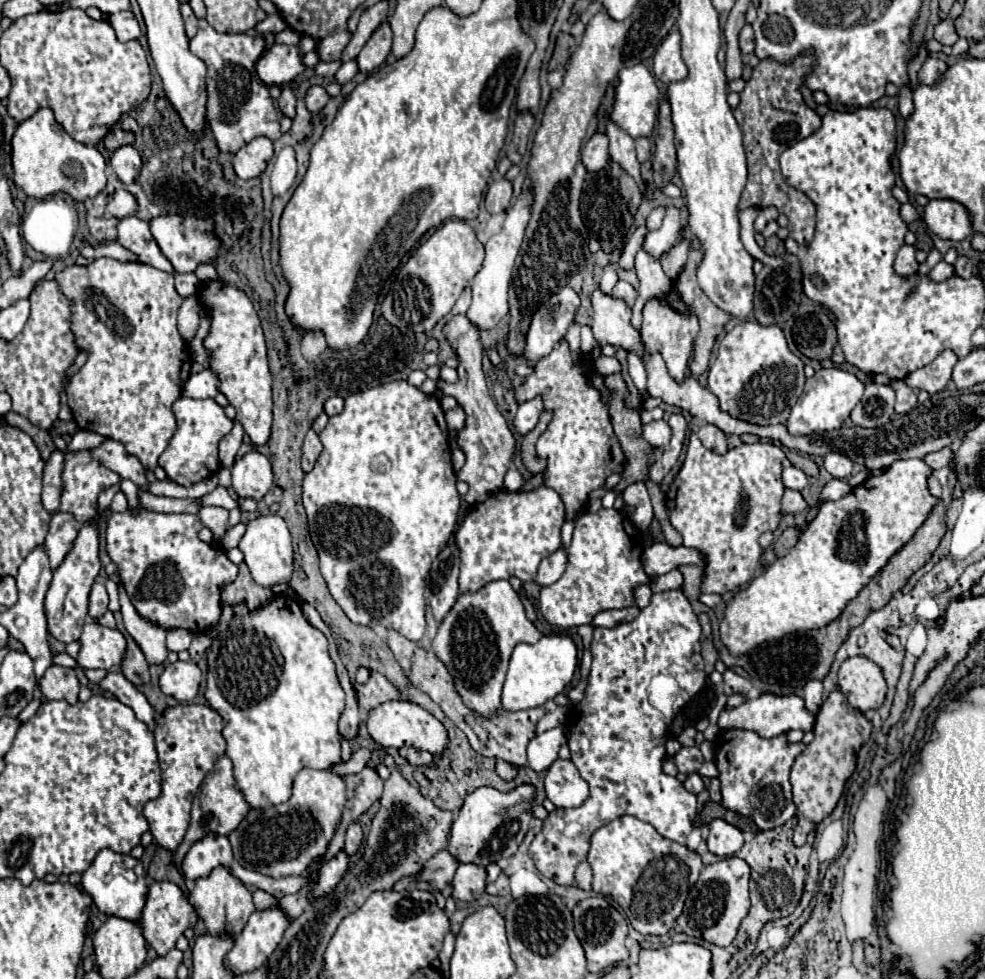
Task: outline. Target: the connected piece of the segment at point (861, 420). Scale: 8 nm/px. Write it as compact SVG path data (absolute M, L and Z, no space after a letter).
M869 382L861 402L853 408L851 420L861 428L881 428L891 420L895 406L895 390L891 386L877 386Z

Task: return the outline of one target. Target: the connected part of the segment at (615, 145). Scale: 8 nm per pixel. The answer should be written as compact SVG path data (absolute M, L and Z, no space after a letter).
M613 122L607 124L607 136L609 136L611 160L617 162L639 186L643 185L643 179L639 174L639 162L635 158L635 142L633 142L633 138Z

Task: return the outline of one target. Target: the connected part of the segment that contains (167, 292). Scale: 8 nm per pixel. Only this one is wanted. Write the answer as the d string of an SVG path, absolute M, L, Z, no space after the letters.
M97 258L87 266L73 264L63 268L55 274L55 282L71 304L71 330L75 334L77 348L87 352L85 366L69 380L67 386L73 420L81 430L91 430L121 442L147 470L155 470L159 456L177 428L171 406L181 398L183 384L191 370L189 346L177 330L177 310L183 298L173 286L173 274L141 262Z

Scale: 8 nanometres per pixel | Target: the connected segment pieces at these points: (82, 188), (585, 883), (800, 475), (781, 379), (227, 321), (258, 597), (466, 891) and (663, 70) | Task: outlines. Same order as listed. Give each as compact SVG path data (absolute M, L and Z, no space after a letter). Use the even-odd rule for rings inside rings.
M49 108L37 110L29 120L21 122L17 126L17 132L13 136L13 182L33 198L45 198L59 192L69 194L77 202L85 202L87 198L95 198L99 192L103 192L107 184L105 176L105 158L95 146L87 146L81 142L75 142L53 118L53 112ZM65 162L77 164L77 176L65 174L63 166Z
M581 862L581 864L577 866L575 878L577 878L577 882L579 882L579 888L591 890L591 878L593 878L593 874L591 874L591 868L589 868L587 862Z
M789 466L783 470L783 484L785 488L791 488L791 490L803 490L807 486L807 476L803 470Z
M741 322L731 332L725 334L725 338L719 344L717 358L713 366L709 368L709 384L707 388L719 398L721 410L729 412L731 416L751 422L751 424L783 424L787 422L791 408L799 400L805 384L803 374L803 362L797 358L781 332L779 326L761 326L757 322Z
M221 278L199 282L197 300L207 310L211 326L205 336L205 350L209 354L209 368L219 378L219 392L225 394L229 404L237 410L239 424L245 428L253 444L261 446L271 436L271 372L267 366L267 352L263 330L257 318L257 312L249 296L237 288L225 284Z
M239 564L239 576L233 584L226 584L221 588L222 606L245 600L251 612L257 610L257 606L265 606L265 602L269 602L269 598L273 596L275 594L269 588L263 588L253 581L246 564Z
M459 864L453 878L453 898L473 902L485 892L487 870L483 866Z
M673 30L661 42L661 46L653 58L653 72L665 84L687 78L689 70L681 58L681 34L677 30Z

